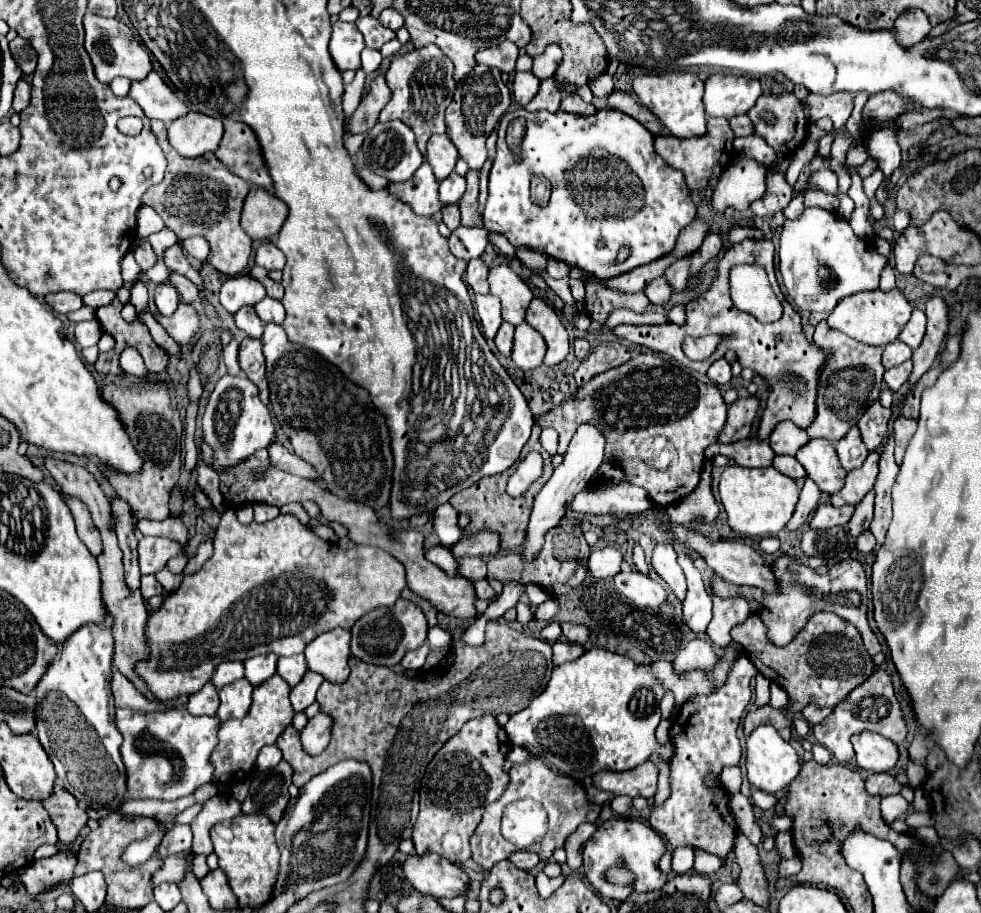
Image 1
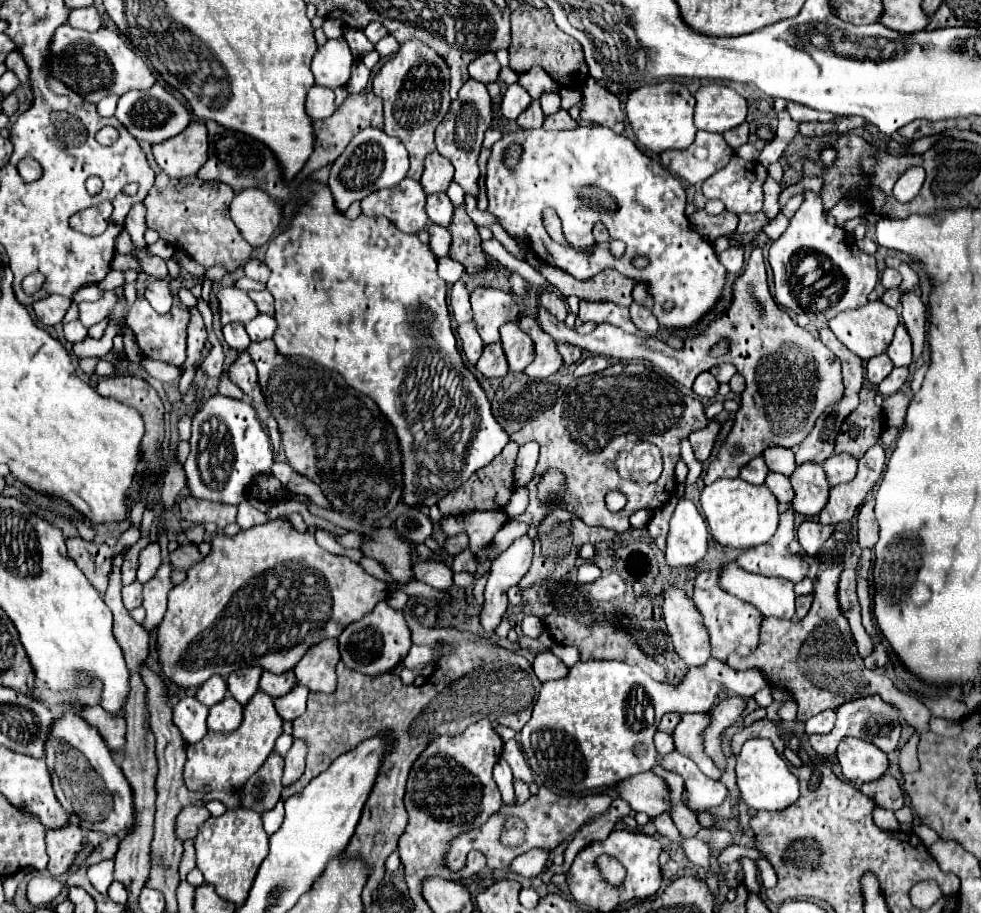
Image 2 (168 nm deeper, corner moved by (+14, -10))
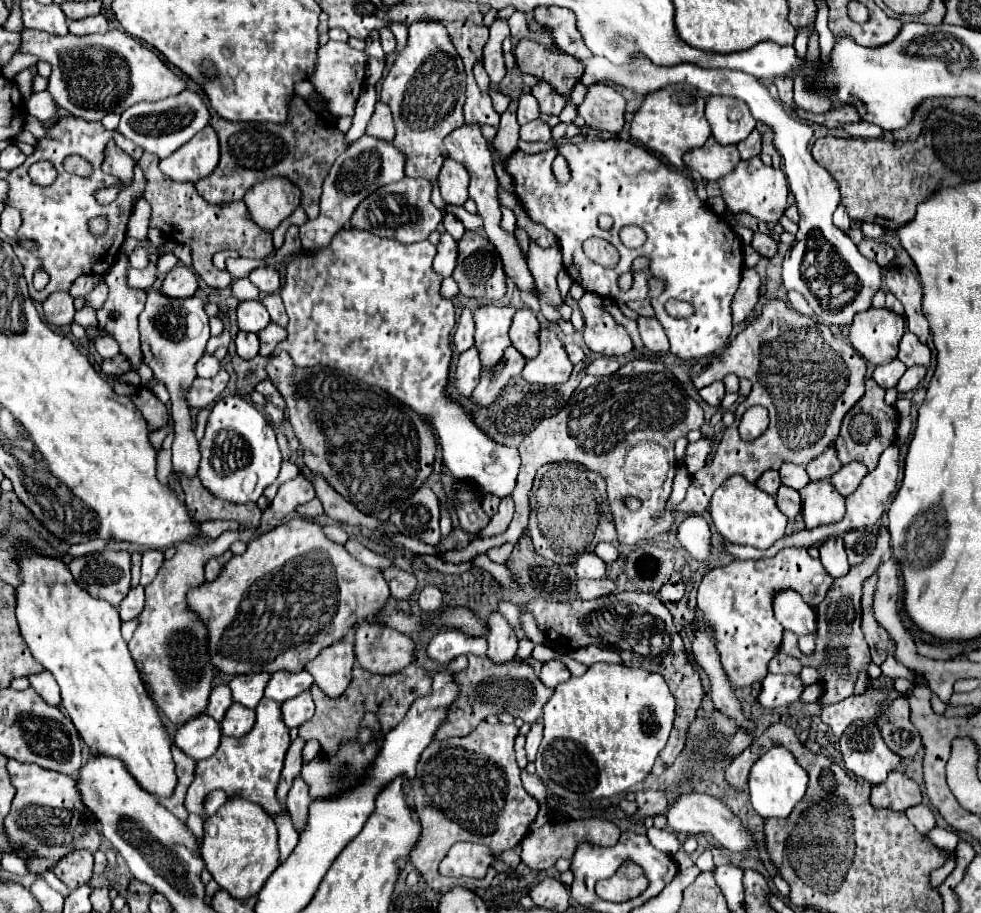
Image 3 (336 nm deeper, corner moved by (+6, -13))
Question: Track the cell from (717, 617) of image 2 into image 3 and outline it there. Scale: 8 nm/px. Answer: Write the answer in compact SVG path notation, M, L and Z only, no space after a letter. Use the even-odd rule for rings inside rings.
M785 548L773 558L733 560L723 568L709 570L697 590L697 608L715 630L715 646L727 678L737 688L745 688L767 676L767 664L779 652L783 640L783 626L773 618L775 592L797 590L815 608L825 600L831 586L833 578L825 572L821 560L797 548Z

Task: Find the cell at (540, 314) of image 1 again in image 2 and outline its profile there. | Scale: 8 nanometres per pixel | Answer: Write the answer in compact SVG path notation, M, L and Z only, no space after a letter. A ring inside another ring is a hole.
M527 315L519 317L519 327L535 343L535 361L525 369L525 373L535 379L545 379L553 375L563 363L557 351L557 341L551 339L533 317L527 317Z

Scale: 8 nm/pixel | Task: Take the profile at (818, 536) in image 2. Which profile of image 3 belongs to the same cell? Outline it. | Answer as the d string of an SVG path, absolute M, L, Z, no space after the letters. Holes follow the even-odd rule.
M829 538L825 544L821 544L819 548L821 552L821 562L825 566L825 570L833 576L833 578L841 578L849 572L849 562L847 562L847 554L843 548L843 540L837 538Z

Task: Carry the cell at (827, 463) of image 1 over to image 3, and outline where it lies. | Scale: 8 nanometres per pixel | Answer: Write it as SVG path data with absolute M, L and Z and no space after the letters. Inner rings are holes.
M829 480L809 482L801 492L801 514L805 528L813 530L823 524L839 522L845 516L845 498L833 488Z

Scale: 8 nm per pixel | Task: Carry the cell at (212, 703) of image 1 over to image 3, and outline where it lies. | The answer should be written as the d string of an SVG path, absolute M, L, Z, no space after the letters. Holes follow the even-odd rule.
M207 714L183 724L175 734L175 746L195 762L211 758L221 742L221 726Z

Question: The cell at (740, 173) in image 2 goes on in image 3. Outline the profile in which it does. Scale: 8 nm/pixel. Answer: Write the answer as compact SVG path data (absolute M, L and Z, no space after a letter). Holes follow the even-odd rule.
M759 156L739 162L733 172L729 172L727 176L723 176L719 180L719 186L721 186L721 196L733 214L747 212L747 214L771 224L771 222L779 222L779 218L783 216L783 212L787 208L789 188L787 188L785 174L773 166L765 166Z

